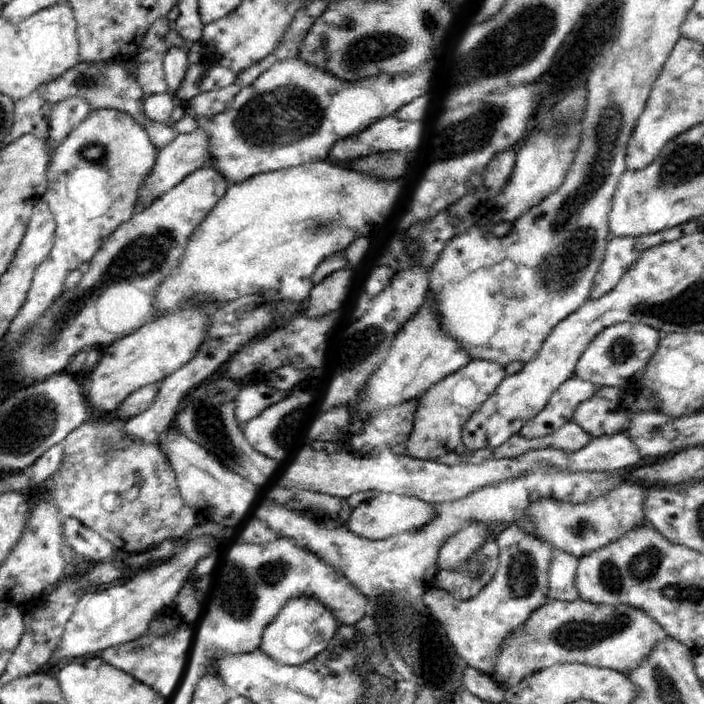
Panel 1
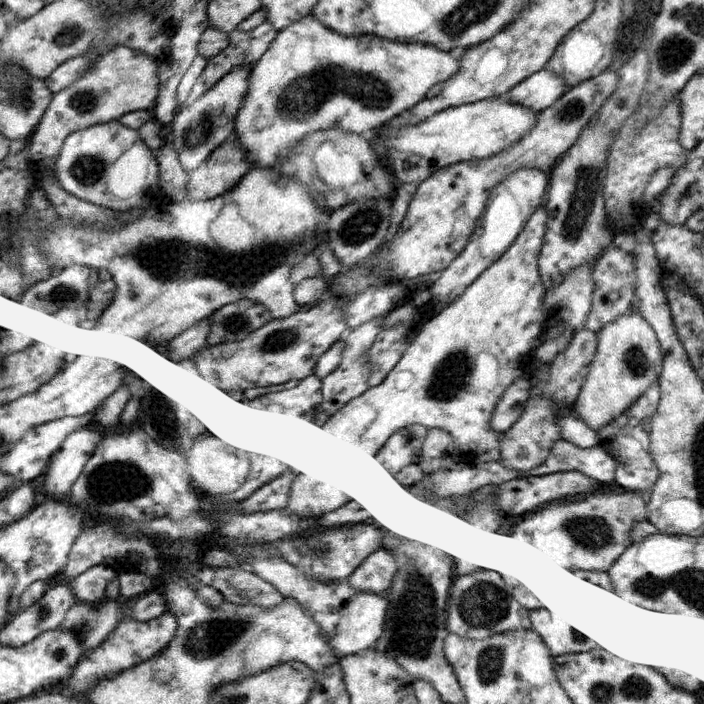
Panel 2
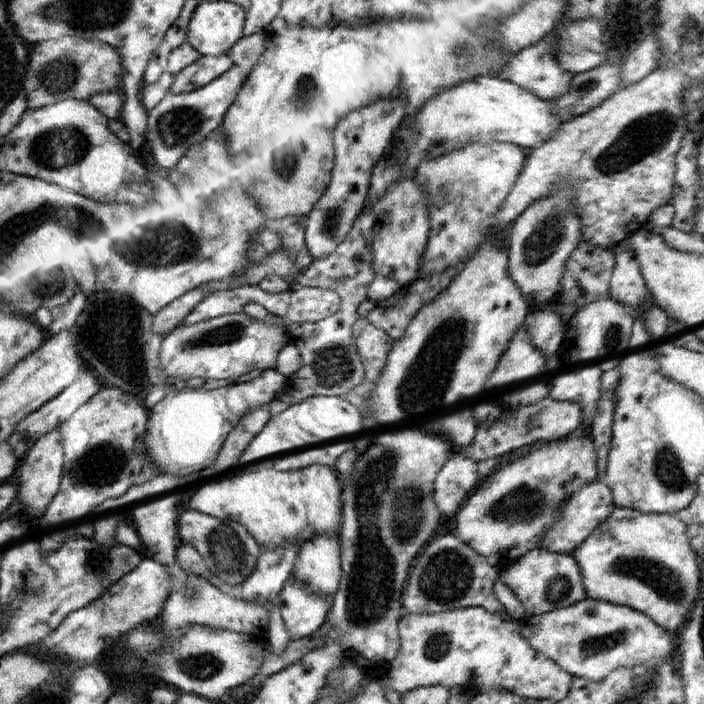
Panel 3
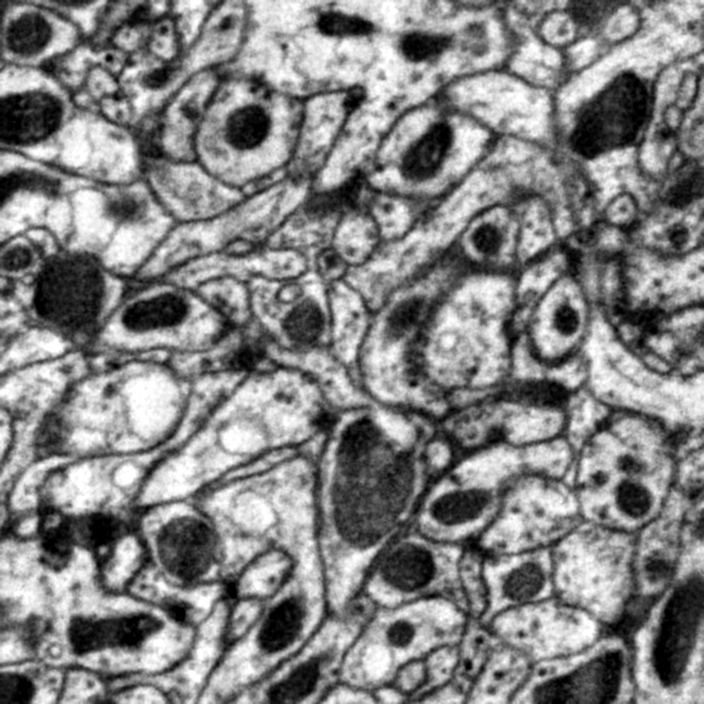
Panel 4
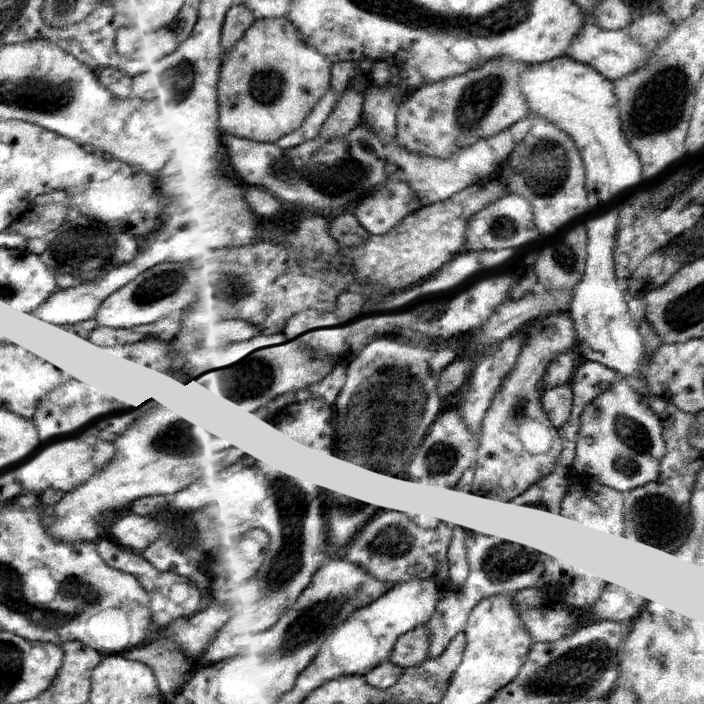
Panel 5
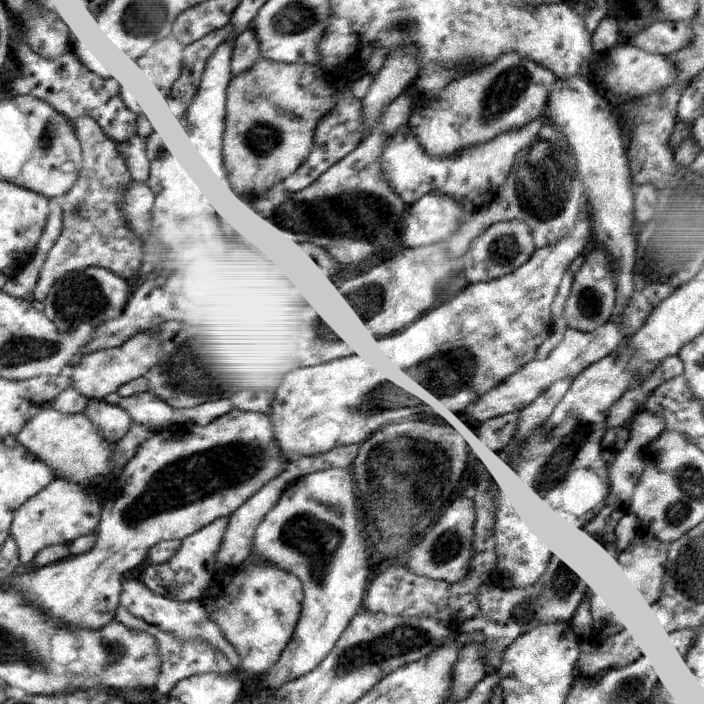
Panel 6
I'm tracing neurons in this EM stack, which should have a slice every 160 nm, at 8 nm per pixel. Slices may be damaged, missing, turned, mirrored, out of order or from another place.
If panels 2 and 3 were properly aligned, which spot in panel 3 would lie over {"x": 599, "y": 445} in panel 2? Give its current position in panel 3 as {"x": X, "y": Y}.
{"x": 560, "y": 401}

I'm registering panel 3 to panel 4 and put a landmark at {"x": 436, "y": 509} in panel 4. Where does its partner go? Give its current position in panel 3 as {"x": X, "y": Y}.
{"x": 465, "y": 520}

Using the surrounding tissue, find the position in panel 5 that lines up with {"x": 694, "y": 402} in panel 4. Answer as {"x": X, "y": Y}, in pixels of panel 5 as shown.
{"x": 691, "y": 366}

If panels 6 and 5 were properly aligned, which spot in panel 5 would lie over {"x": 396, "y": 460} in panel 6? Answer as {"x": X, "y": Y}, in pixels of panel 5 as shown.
{"x": 378, "y": 386}

